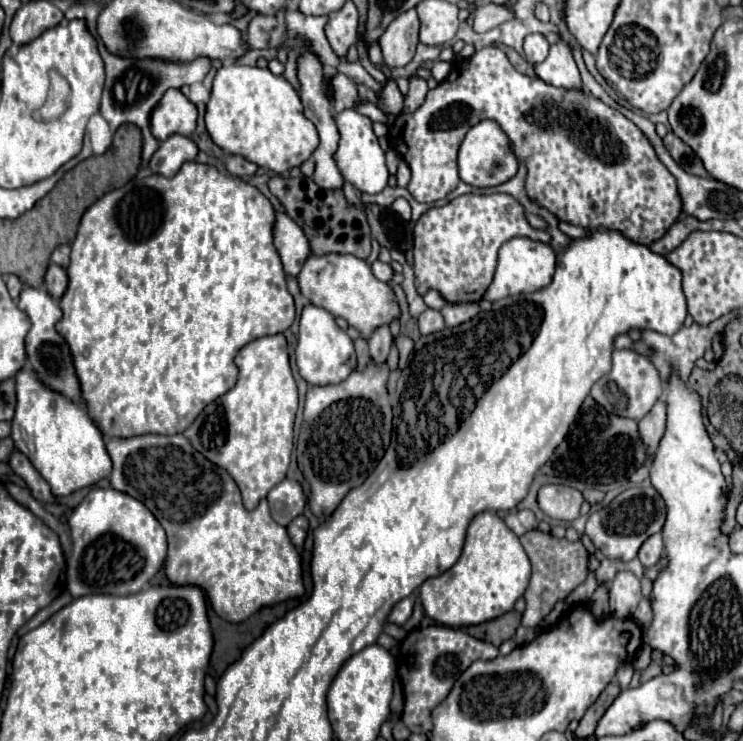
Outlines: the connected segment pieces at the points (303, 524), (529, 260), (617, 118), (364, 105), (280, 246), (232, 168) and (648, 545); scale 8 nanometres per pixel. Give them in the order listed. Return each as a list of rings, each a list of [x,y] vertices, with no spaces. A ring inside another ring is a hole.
[[[300,515],[286,529],[288,529],[288,535],[290,535],[292,543],[296,545],[296,549],[302,549],[302,543],[304,543],[306,531],[308,531],[308,519],[304,515]]]
[[[514,237],[500,247],[496,275],[494,275],[492,285],[486,291],[484,299],[498,301],[498,299],[504,299],[508,295],[516,295],[516,293],[538,291],[538,289],[550,285],[554,269],[556,269],[556,253],[552,251],[550,245],[544,245],[540,241],[532,241],[528,237]]]
[[[498,47],[480,49],[470,59],[454,63],[450,75],[436,89],[428,91],[424,103],[414,113],[400,113],[390,125],[390,145],[412,171],[408,191],[418,203],[434,203],[456,189],[460,183],[456,167],[458,147],[470,125],[476,125],[482,119],[494,119],[502,125],[514,145],[518,161],[524,161],[528,167],[528,195],[552,211],[560,221],[586,229],[620,231],[630,241],[650,245],[670,229],[682,211],[676,179],[662,165],[646,135],[630,119],[584,91],[556,89],[540,79],[518,73],[510,65],[506,53]]]
[[[360,101],[360,103],[356,105],[356,111],[362,113],[362,115],[366,115],[366,117],[370,117],[372,121],[380,121],[380,123],[386,123],[386,121],[388,121],[388,119],[386,119],[386,113],[384,113],[378,105],[374,105],[374,103],[370,103],[370,101]]]
[[[276,211],[272,233],[274,233],[274,247],[282,259],[286,275],[296,277],[296,273],[300,273],[300,265],[304,265],[306,257],[312,253],[308,249],[308,239],[304,237],[304,231],[286,213]]]
[[[234,155],[226,157],[224,165],[226,165],[228,173],[234,175],[234,177],[246,177],[246,175],[254,175],[258,171],[256,163],[250,163],[244,157],[234,157]]]
[[[660,533],[650,535],[650,537],[642,543],[642,547],[640,547],[640,551],[638,551],[638,557],[640,557],[642,565],[644,565],[644,567],[656,565],[656,563],[660,561],[660,557],[662,557],[662,549],[664,549],[662,535],[660,535]]]

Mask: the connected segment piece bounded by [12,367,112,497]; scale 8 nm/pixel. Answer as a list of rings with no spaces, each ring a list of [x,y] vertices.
[[[28,367],[20,369],[16,375],[16,395],[18,405],[12,419],[12,439],[16,449],[22,451],[48,481],[52,495],[66,497],[108,477],[112,461],[106,453],[98,427],[92,423],[84,407],[70,401],[62,393],[52,391],[40,381],[36,371]]]

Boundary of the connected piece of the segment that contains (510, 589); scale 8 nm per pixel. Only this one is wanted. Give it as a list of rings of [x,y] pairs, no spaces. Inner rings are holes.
[[[494,511],[478,513],[466,533],[466,543],[454,567],[432,577],[420,587],[424,613],[448,627],[478,625],[510,611],[518,597],[524,595],[530,581],[528,555],[506,523]]]

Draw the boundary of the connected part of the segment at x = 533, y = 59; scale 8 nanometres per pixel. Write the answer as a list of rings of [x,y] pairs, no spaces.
[[[530,33],[524,39],[524,55],[532,65],[536,65],[536,63],[546,59],[548,47],[550,45],[548,45],[548,41],[546,41],[546,37],[542,33]]]

